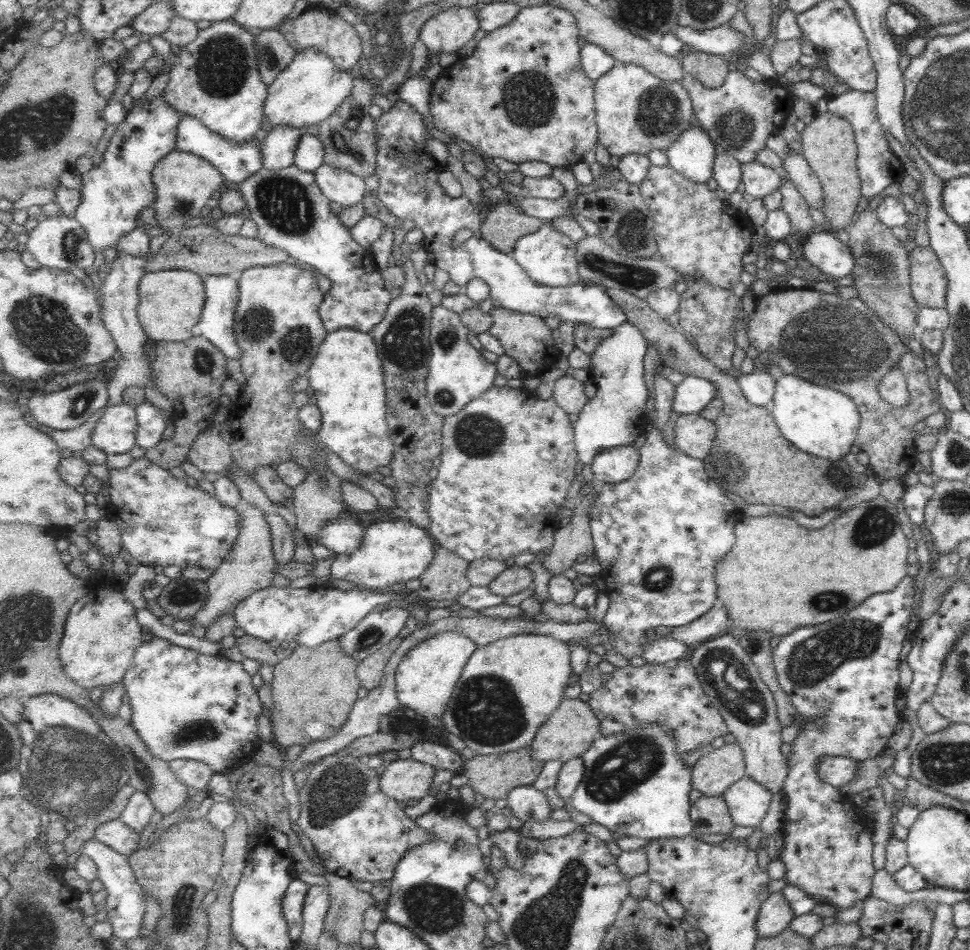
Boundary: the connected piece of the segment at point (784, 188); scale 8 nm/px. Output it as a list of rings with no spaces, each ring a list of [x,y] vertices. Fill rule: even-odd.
[[[789,179],[780,182],[776,190],[779,190],[782,199],[779,209],[787,215],[791,226],[801,236],[807,236],[813,230],[814,223],[809,213],[807,213],[808,205],[804,202],[804,199],[793,188],[793,184]]]

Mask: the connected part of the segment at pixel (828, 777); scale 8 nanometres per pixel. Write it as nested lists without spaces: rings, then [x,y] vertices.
[[[821,756],[817,762],[819,779],[837,788],[857,778],[855,761],[845,756]]]

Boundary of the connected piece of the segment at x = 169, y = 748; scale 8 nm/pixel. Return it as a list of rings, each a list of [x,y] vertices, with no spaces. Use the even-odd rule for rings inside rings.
[[[153,636],[137,648],[132,667],[124,677],[124,685],[130,699],[133,726],[149,745],[153,755],[169,762],[181,759],[200,760],[210,764],[214,771],[227,773],[235,768],[251,767],[253,756],[261,742],[257,736],[257,718],[267,712],[259,701],[257,690],[253,689],[251,679],[243,662],[229,660],[223,654],[207,655]]]

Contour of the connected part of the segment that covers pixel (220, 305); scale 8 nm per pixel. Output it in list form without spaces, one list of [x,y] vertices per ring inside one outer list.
[[[213,274],[206,275],[206,303],[197,326],[197,332],[210,340],[225,356],[235,360],[241,360],[241,346],[237,344],[236,312],[240,303],[240,281],[237,276]]]

